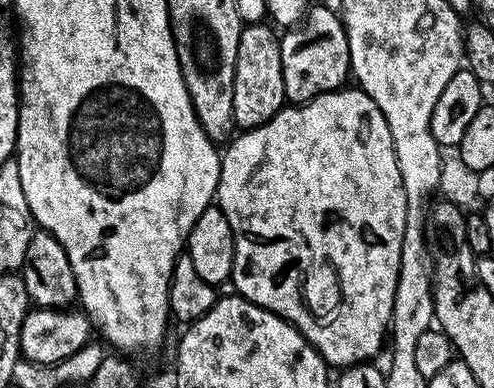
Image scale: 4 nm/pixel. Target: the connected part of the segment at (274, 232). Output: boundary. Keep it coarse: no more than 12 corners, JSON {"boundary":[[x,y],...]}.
{"boundary":[[360,88],[224,147],[231,286],[336,368],[386,345],[409,215]]}

